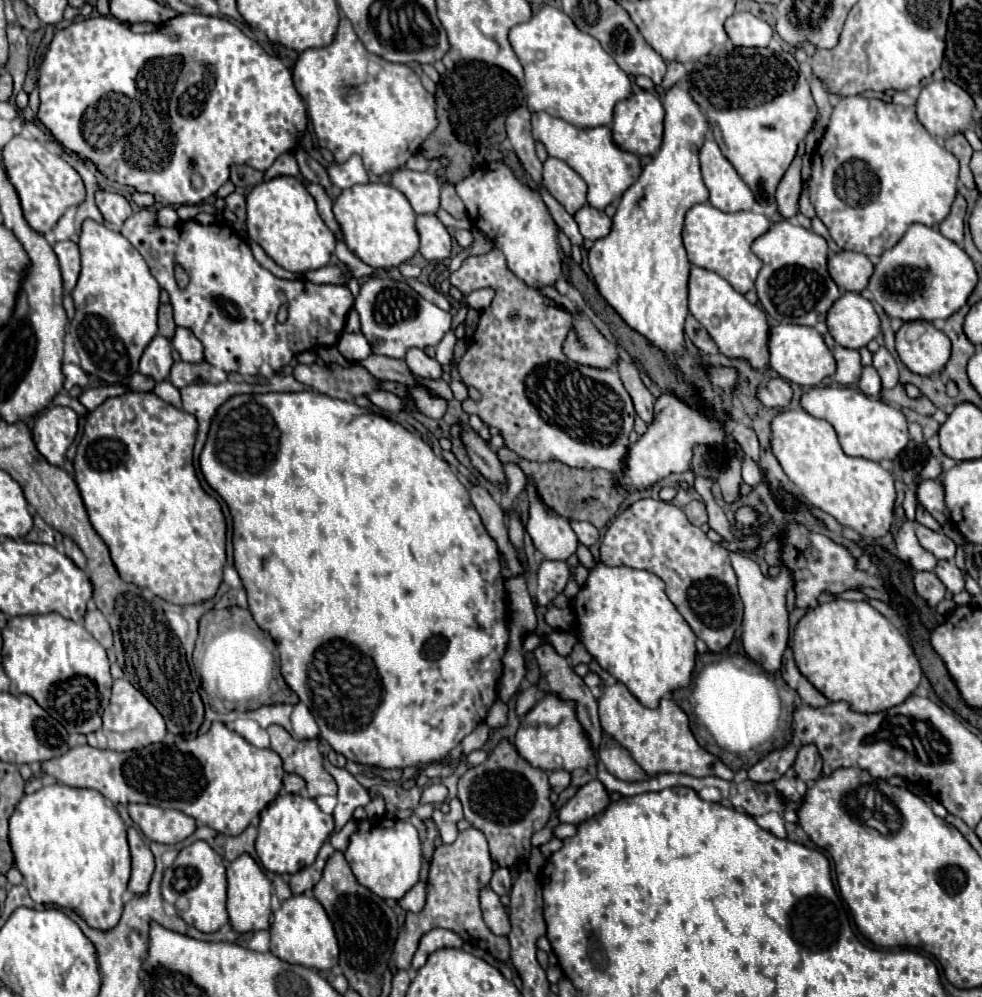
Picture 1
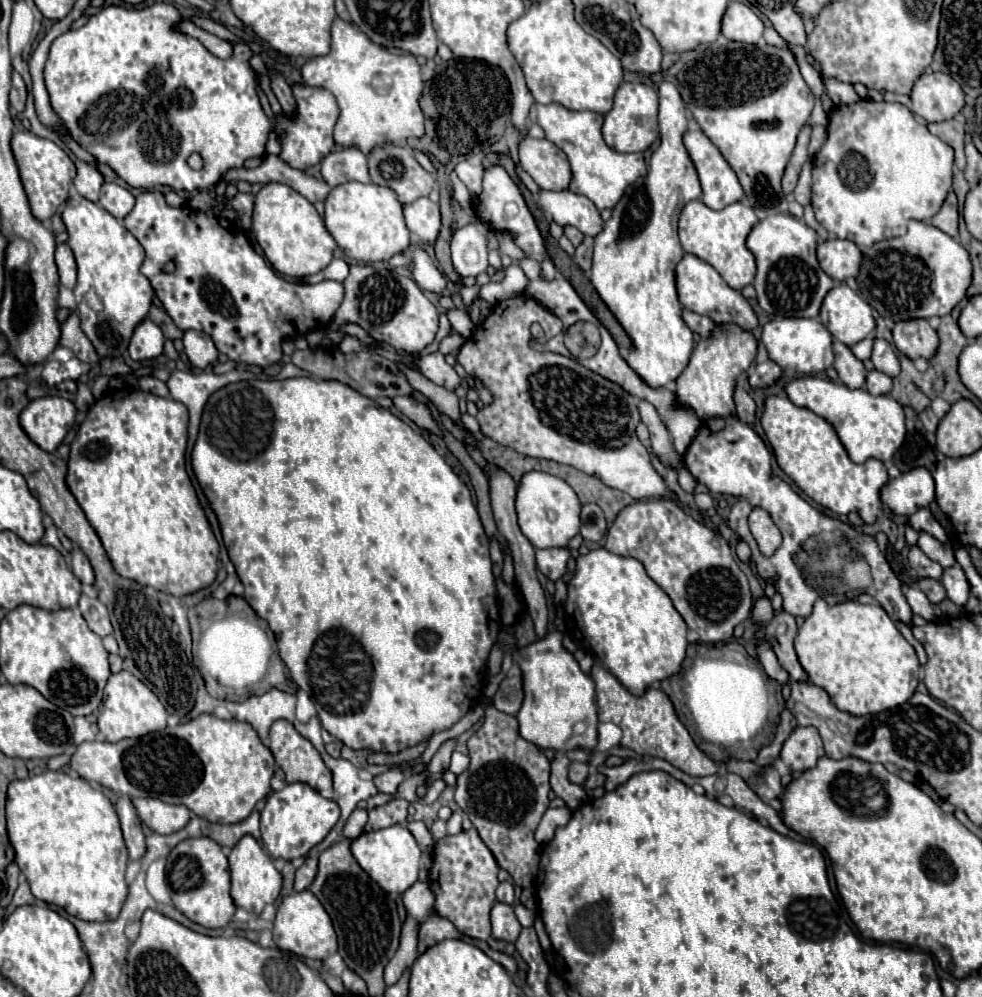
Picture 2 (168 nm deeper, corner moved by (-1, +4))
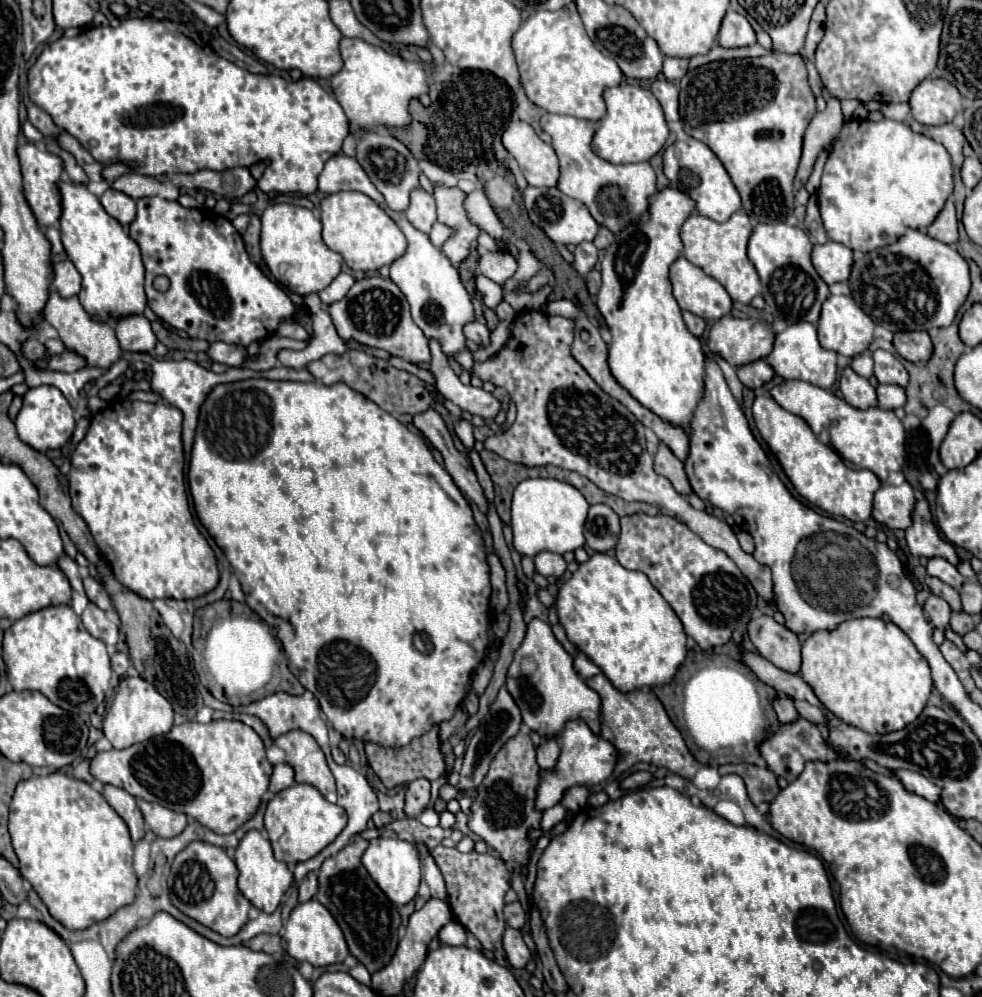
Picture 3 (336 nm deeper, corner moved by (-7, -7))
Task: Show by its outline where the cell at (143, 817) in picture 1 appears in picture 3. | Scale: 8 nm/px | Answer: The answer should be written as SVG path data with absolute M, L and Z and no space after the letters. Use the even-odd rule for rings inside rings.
M137 799L137 805L145 817L145 825L159 837L167 837L167 839L175 837L187 825L187 817L183 813L171 811L159 803L149 803L145 799Z

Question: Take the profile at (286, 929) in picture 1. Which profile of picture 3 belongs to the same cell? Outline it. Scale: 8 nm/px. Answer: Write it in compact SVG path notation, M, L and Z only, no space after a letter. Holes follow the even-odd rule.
M311 899L307 903L299 903L291 911L291 915L287 919L287 925L281 933L281 939L283 939L283 949L291 957L295 957L297 961L307 961L315 967L343 963L343 959L349 955L349 949L347 949L341 927L333 919L333 915L327 911L327 907L323 907L317 899Z

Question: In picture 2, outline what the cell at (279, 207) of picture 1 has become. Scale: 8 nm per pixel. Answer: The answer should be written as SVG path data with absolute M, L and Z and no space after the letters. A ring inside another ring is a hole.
M269 182L257 192L251 234L263 248L271 266L281 274L295 278L323 270L333 260L333 250L337 246L315 206L291 186L281 182Z

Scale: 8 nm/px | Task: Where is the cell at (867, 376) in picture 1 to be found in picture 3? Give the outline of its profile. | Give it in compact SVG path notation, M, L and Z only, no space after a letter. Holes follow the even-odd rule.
M879 385L877 387L877 399L879 399L879 407L881 409L901 409L907 401L905 397L905 389L899 385Z

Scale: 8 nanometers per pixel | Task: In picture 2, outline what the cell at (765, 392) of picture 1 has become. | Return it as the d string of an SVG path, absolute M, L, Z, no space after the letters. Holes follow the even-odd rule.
M773 360L755 362L749 368L749 384L753 388L769 388L781 378L781 374L783 374L783 370Z

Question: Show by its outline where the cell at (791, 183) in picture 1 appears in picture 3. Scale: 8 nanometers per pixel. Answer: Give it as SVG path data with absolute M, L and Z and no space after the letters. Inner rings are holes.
M829 99L825 111L817 111L803 137L803 155L795 177L795 191L803 187L813 171L813 165L825 145L833 143L843 127L843 113L837 99Z

